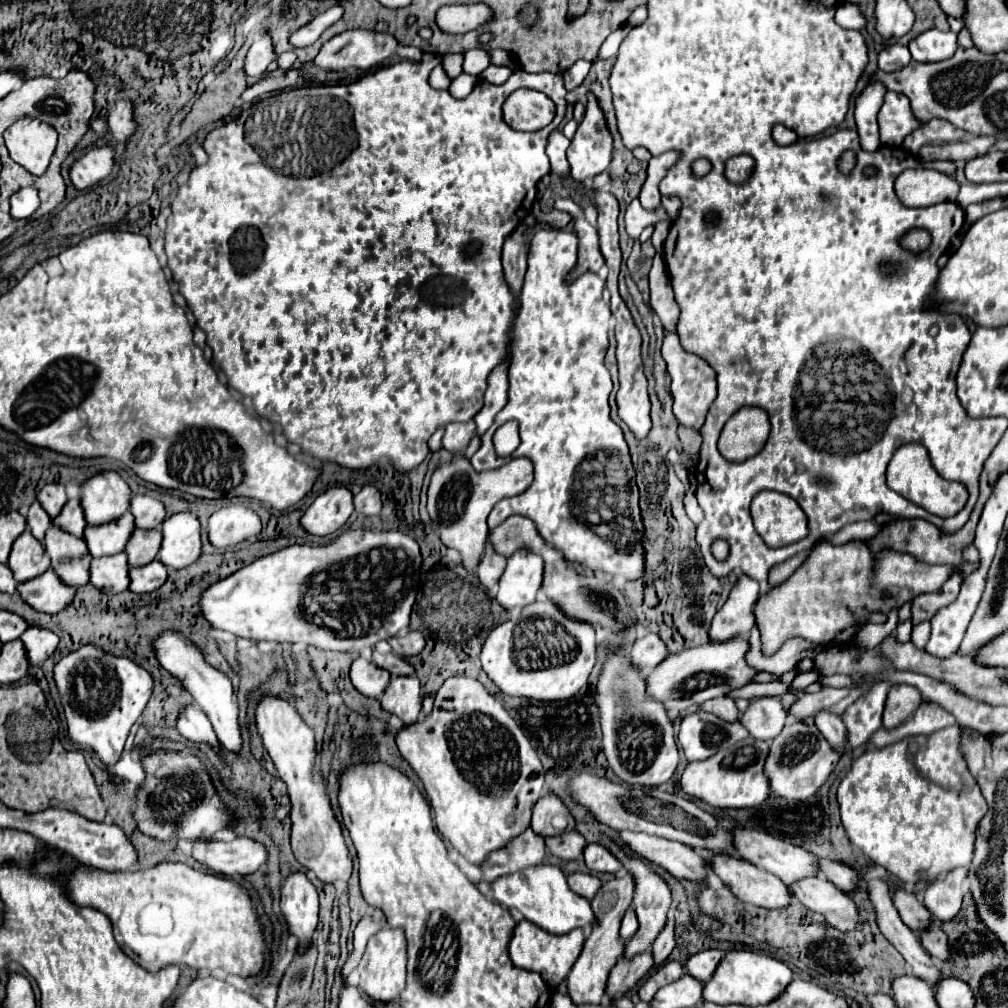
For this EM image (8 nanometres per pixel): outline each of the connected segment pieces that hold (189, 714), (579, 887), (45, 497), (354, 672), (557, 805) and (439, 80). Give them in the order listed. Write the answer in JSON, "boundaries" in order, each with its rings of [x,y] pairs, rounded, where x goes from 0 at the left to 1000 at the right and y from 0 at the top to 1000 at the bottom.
{"boundaries":[[[[188,699],[182,703],[182,707],[176,715],[176,723],[184,733],[188,733],[191,737],[205,737],[215,749],[221,749],[219,737],[215,735],[205,709],[199,703],[195,703],[193,699]]],[[[566,866],[566,868],[563,868],[563,876],[564,876],[566,884],[570,884],[572,888],[576,888],[584,894],[590,890],[590,886],[596,880],[596,874],[584,866]]],[[[45,481],[41,485],[41,489],[37,491],[37,497],[49,509],[49,513],[57,513],[57,509],[61,509],[61,505],[66,497],[64,483],[63,481]]],[[[354,652],[348,660],[348,676],[352,684],[356,684],[360,689],[374,693],[386,682],[388,668],[370,660],[370,656],[362,652]]],[[[543,787],[529,801],[529,814],[527,814],[529,824],[533,824],[533,828],[537,828],[537,830],[547,830],[547,828],[557,826],[549,820],[549,811],[551,809],[561,809],[563,822],[568,822],[568,811],[564,809],[563,801],[557,797],[555,791],[551,791],[549,787]]],[[[434,64],[434,66],[428,70],[428,74],[426,74],[426,84],[430,84],[432,88],[443,88],[445,82],[447,82],[447,78],[441,74],[439,66]]]]}

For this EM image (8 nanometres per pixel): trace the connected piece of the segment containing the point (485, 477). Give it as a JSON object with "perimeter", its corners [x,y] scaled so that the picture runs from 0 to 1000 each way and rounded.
{"perimeter":[[[461,451],[447,455],[445,459],[438,459],[436,465],[428,471],[426,487],[424,487],[424,507],[428,517],[432,517],[438,525],[438,537],[453,545],[459,553],[463,564],[473,563],[479,543],[483,537],[483,511],[487,509],[489,501],[499,493],[509,493],[519,489],[530,475],[528,458],[521,453],[511,454],[501,461],[483,469],[473,469]]]}

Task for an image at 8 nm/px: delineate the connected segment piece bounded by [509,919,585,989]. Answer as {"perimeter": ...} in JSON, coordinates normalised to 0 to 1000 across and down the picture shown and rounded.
{"perimeter":[[[519,912],[511,920],[509,932],[505,936],[505,947],[507,947],[507,953],[509,953],[511,959],[535,965],[539,969],[539,973],[547,981],[551,981],[564,967],[566,959],[570,957],[570,953],[572,953],[572,949],[574,949],[574,945],[578,941],[578,936],[580,936],[580,930],[578,930],[576,922],[570,922],[566,926],[563,926],[563,928],[545,928],[543,924],[539,924],[533,918]]]}

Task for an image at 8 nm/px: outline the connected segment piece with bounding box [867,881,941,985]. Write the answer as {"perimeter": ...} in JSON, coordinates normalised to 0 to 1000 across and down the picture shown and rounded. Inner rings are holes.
{"perimeter":[[[860,874],[860,886],[862,894],[868,900],[870,918],[876,926],[876,930],[890,939],[890,943],[896,947],[896,951],[904,957],[906,967],[914,971],[922,971],[926,977],[932,973],[932,955],[924,951],[924,947],[914,939],[910,934],[910,928],[894,914],[890,902],[884,896],[882,880],[876,874]]]}

